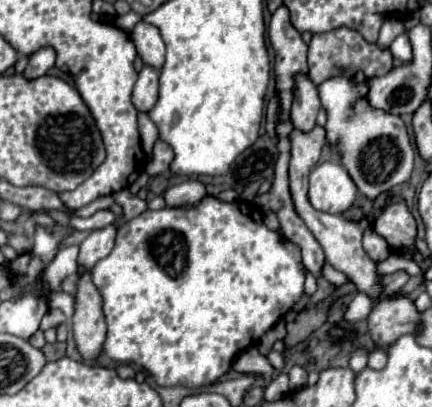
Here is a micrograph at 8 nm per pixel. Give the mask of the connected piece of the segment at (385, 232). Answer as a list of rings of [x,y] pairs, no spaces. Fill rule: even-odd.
[[[406,204],[386,206],[384,214],[380,214],[378,220],[374,220],[374,230],[388,240],[392,250],[414,246],[416,222],[414,222],[414,216],[408,212]]]

